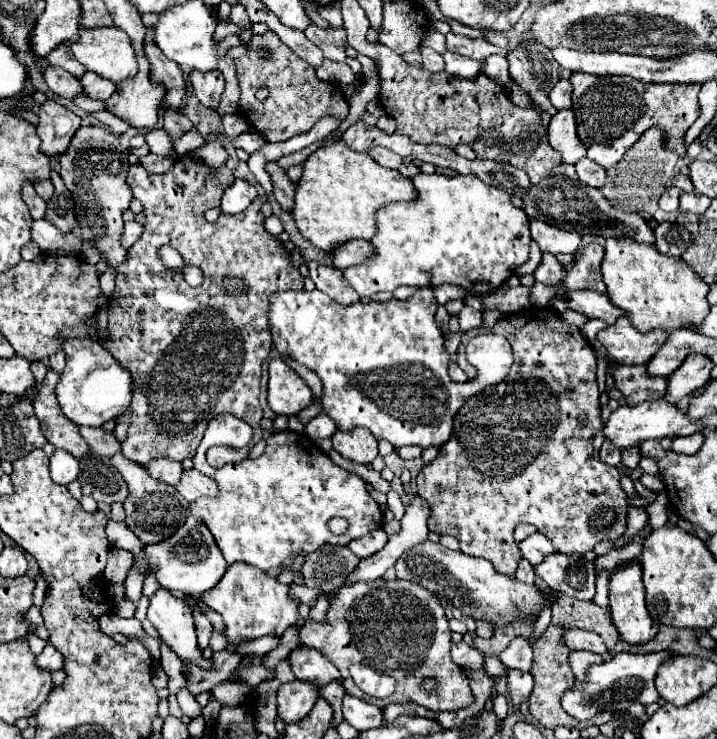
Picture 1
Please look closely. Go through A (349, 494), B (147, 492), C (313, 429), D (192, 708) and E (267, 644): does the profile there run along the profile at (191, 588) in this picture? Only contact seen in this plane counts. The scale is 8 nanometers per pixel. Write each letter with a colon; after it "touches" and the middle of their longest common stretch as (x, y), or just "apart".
A: touches (212, 535)
B: touches (170, 536)
C: apart
D: apart
E: apart

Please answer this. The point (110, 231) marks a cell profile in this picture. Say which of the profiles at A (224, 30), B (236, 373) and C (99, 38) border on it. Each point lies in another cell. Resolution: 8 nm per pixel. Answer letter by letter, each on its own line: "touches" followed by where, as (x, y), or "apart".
A: apart
B: touches (127, 183)
C: apart

